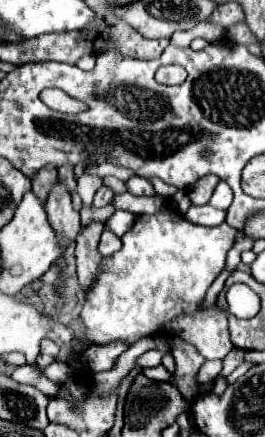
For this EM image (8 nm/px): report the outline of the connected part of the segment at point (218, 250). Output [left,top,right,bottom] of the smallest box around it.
[81,209,237,361]

